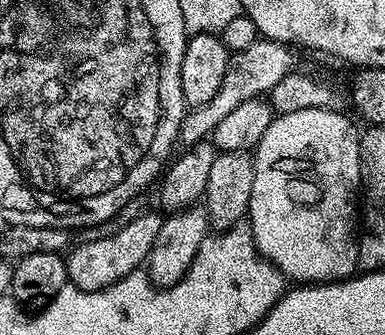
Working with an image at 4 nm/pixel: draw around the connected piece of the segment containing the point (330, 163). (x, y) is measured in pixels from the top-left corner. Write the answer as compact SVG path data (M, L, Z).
M308 108L277 114L254 147L254 189L246 219L260 256L296 285L338 283L358 271L361 132L339 113Z

